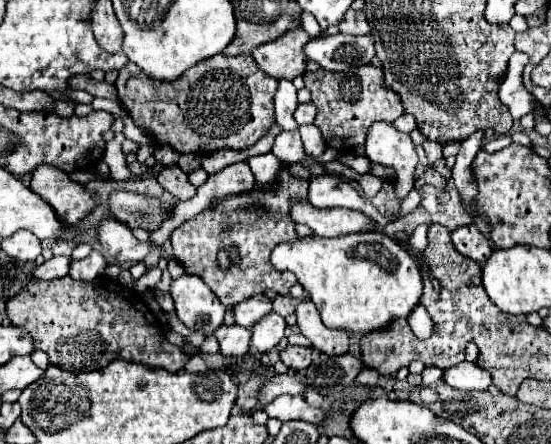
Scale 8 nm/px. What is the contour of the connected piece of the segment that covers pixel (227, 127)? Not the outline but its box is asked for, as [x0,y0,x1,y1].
[114,53,278,155]

